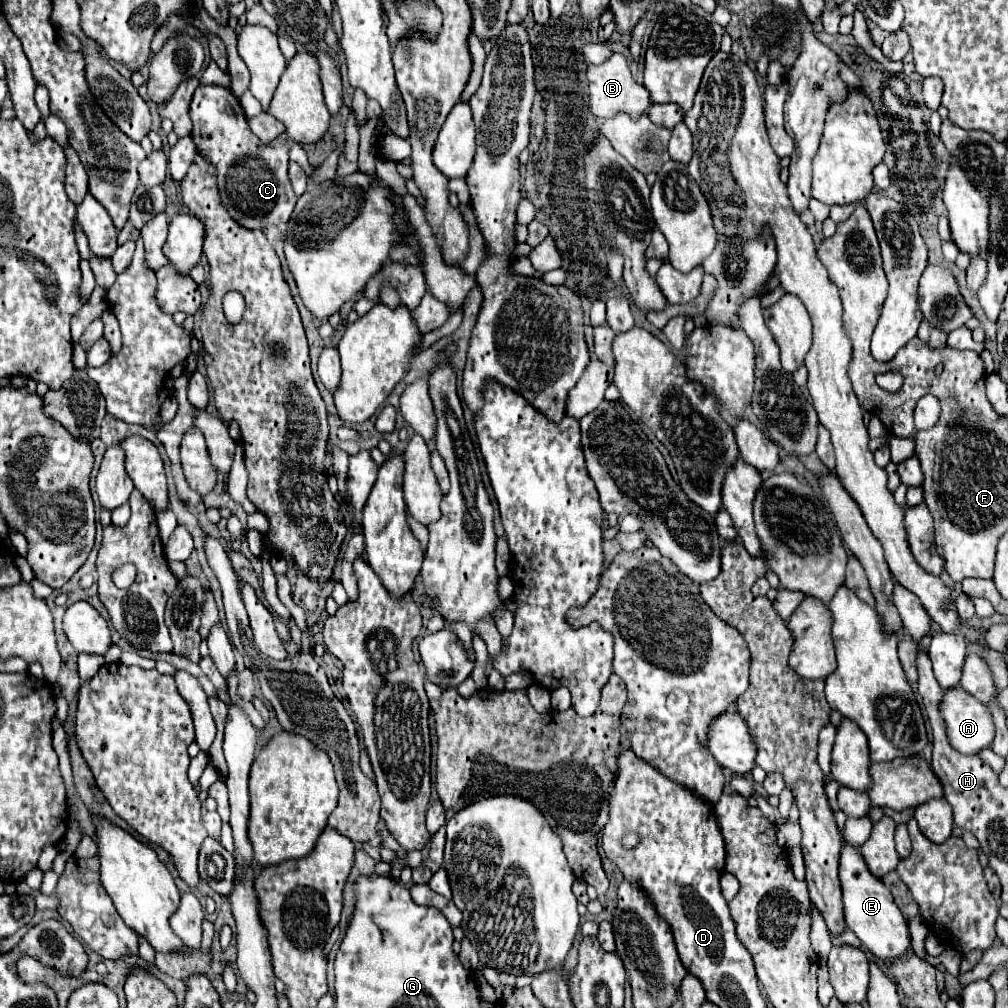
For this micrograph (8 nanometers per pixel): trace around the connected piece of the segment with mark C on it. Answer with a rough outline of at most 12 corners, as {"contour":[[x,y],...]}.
{"contour":[[200,84],[192,140],[248,230],[288,222],[288,148],[260,142],[232,90]]}

